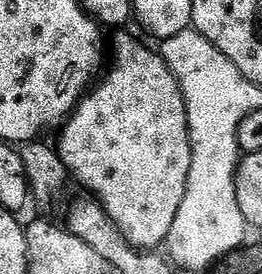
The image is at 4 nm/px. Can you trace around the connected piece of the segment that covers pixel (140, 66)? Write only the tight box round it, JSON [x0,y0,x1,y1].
[57,30,191,250]

